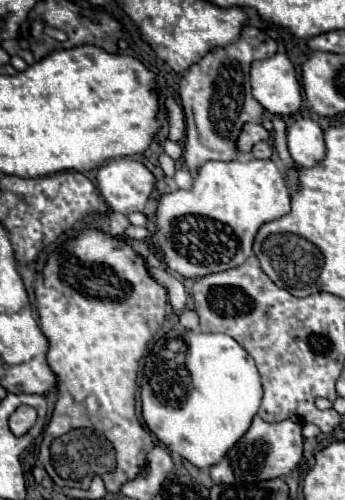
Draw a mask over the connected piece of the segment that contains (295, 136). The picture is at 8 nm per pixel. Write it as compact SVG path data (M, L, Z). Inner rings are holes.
M299 118L287 128L287 144L291 158L303 168L311 168L325 158L323 130L311 118Z

